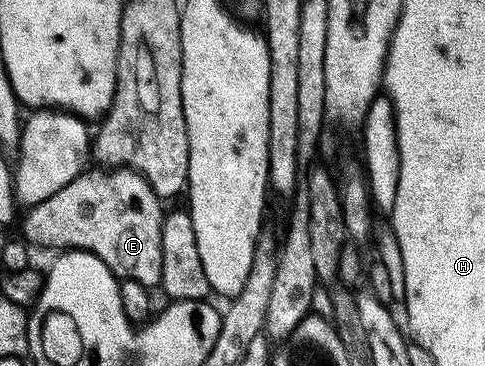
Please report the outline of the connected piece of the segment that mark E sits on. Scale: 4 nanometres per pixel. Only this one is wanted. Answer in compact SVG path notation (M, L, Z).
M93 168L73 178L56 196L48 196L40 204L25 211L21 237L31 247L51 246L54 252L87 250L95 254L119 279L139 282L154 288L162 281L160 276L160 228L164 217L163 199L134 170L125 168Z

